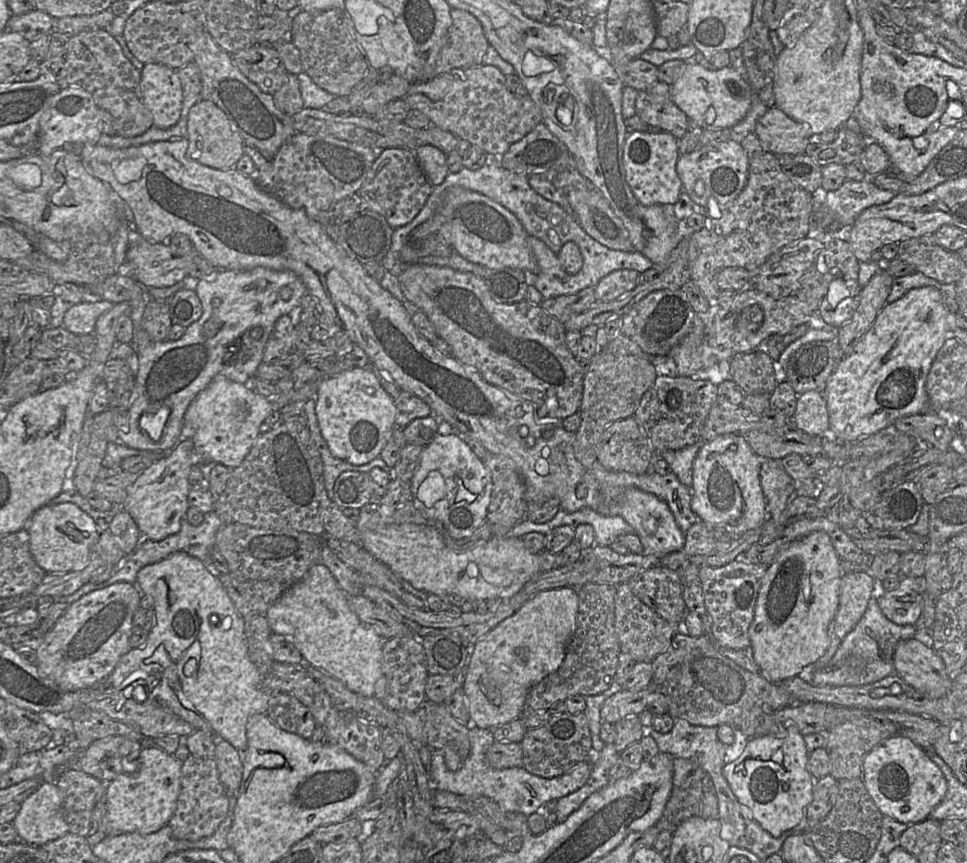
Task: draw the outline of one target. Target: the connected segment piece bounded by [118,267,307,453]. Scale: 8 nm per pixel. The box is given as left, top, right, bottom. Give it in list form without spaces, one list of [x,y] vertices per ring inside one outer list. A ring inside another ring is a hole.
[[[264,267],[251,270],[218,270],[212,277],[199,279],[194,282],[194,290],[197,293],[203,307],[203,313],[199,320],[190,324],[183,336],[176,341],[154,341],[140,328],[136,334],[136,381],[134,399],[128,410],[128,424],[121,427],[118,441],[125,446],[155,453],[168,453],[182,438],[184,427],[184,414],[199,392],[205,389],[213,377],[223,374],[231,381],[249,384],[255,377],[259,364],[262,362],[264,348],[273,331],[275,322],[279,317],[289,314],[295,307],[301,305],[300,300],[307,289],[302,280],[292,271],[276,271]],[[254,327],[262,328],[262,336],[255,340],[250,336],[250,330]],[[237,339],[241,339],[240,350],[231,357],[227,364],[223,358],[228,352],[229,344],[236,346]],[[168,407],[169,417],[162,436],[159,440],[150,439],[139,427],[139,419],[143,414],[154,414],[160,408]]]

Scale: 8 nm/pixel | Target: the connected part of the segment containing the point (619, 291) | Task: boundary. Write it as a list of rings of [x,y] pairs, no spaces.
[[[633,269],[614,271],[600,280],[595,288],[598,302],[608,302],[623,297],[637,286],[640,273]]]

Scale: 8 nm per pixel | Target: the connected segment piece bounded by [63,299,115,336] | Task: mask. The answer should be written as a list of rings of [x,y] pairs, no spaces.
[[[106,300],[83,301],[71,307],[64,315],[63,327],[78,336],[94,334],[97,319],[115,304]]]

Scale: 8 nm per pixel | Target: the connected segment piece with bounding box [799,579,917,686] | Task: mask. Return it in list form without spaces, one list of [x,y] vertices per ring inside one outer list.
[[[875,579],[872,596],[863,616],[844,637],[829,663],[822,669],[808,665],[799,677],[813,686],[862,686],[894,674],[893,655],[896,645],[902,640],[914,638],[917,627],[915,624],[898,625],[890,621],[878,605],[877,599],[882,592],[881,581]]]

